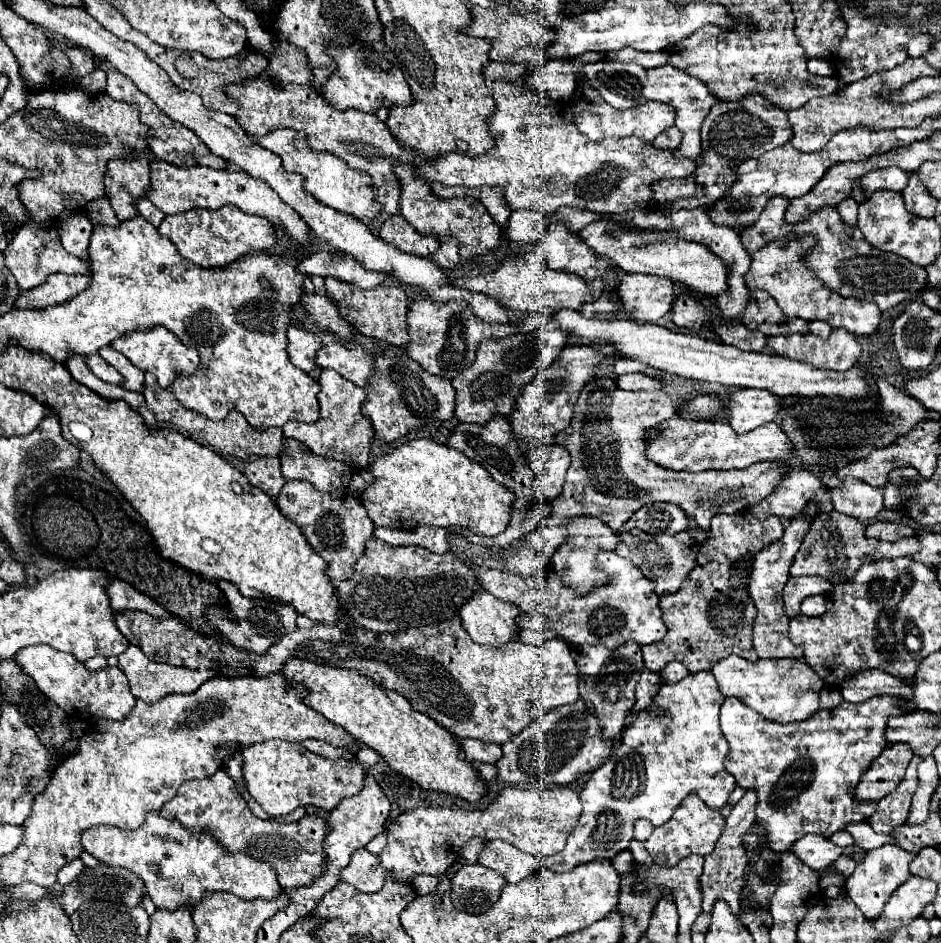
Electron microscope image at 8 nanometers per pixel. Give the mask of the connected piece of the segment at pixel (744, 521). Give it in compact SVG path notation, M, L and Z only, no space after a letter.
M745 511L713 517L709 539L699 551L705 555L699 557L697 567L693 573L689 573L679 593L673 597L661 597L659 605L669 631L657 645L641 649L645 665L659 673L667 663L679 661L691 673L699 673L711 671L717 661L729 655L739 655L747 661L759 661L753 649L753 621L757 617L757 609L753 611L753 599L747 589L733 587L731 573L737 569L737 565L749 563L751 557L781 537L783 523L777 521L777 517L769 517L769 521L757 521Z

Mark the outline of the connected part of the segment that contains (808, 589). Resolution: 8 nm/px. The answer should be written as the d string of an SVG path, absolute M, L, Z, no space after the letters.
M791 577L783 589L785 613L793 619L795 615L799 615L799 605L805 597L817 593L829 593L829 591L831 591L829 585L825 585L825 581L821 581L819 577L799 577L799 579Z

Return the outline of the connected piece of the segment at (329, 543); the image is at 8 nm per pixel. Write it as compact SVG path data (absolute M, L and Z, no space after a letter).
M287 481L277 497L277 507L285 517L291 517L305 533L311 547L329 563L327 575L333 585L353 577L353 565L365 551L365 541L373 535L373 521L369 521L361 501L349 493L329 493L315 489L309 481Z

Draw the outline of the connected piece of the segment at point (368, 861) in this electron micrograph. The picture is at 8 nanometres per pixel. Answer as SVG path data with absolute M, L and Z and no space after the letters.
M359 849L353 853L349 865L341 873L341 881L357 887L363 893L375 893L385 883L385 871L381 869L379 857L369 853L367 849Z

